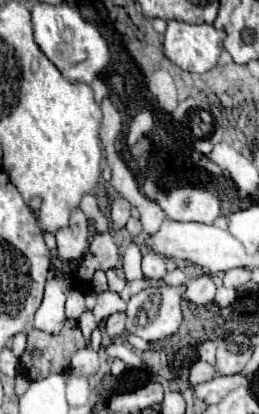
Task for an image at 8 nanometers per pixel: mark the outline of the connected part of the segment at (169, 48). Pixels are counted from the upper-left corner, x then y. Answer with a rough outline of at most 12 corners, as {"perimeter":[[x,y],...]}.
{"perimeter":[[167,23],[163,53],[183,71],[209,71],[223,31]]}

